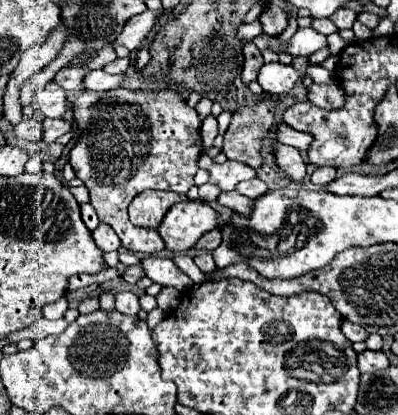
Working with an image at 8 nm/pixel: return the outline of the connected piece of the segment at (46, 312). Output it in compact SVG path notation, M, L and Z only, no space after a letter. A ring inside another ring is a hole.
M63 297L63 299L59 299L59 303L45 305L45 307L43 307L43 317L45 317L45 319L59 319L59 317L63 317L65 311L67 311L67 301L65 301L65 297Z

